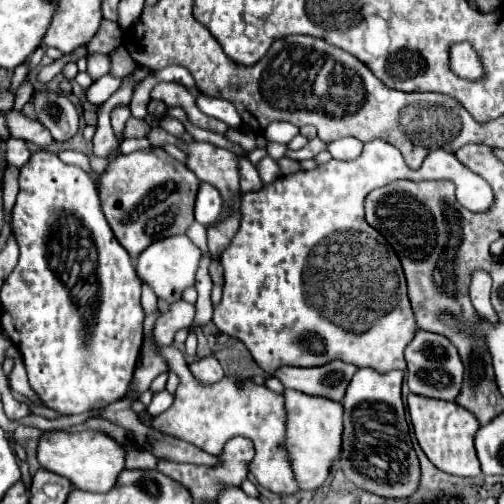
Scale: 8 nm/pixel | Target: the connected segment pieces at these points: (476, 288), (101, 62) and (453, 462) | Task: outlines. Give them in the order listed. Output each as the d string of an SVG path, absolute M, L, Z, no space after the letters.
M475 272L471 280L471 302L475 310L485 316L491 322L497 322L497 314L493 306L489 304L489 290L491 290L491 278L487 272Z
M95 54L95 56L89 56L87 58L87 72L93 80L101 78L103 74L109 72L109 56L103 56L103 54Z
M409 394L407 396L407 406L409 406L409 416L411 424L417 436L417 442L421 450L427 454L427 458L443 472L455 474L455 476L479 476L479 460L475 454L473 438L479 428L477 418L461 408L455 402L445 402L445 400L435 400L435 398L423 398Z

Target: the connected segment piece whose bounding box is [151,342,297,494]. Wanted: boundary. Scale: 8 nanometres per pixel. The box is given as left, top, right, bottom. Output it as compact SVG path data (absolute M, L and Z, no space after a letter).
M157 342L155 348L157 354L169 366L169 370L173 370L179 376L181 384L175 392L173 406L165 410L161 416L155 416L151 420L151 426L161 430L163 434L185 440L213 456L223 450L223 444L227 440L235 436L245 436L255 444L255 458L251 460L249 470L257 478L257 482L275 494L297 492L297 482L293 478L287 452L283 448L283 438L285 438L283 396L271 392L265 386L257 386L249 380L245 380L243 388L239 388L237 378L227 378L227 376L213 386L201 386L191 376L181 350L177 350L175 346L161 346Z

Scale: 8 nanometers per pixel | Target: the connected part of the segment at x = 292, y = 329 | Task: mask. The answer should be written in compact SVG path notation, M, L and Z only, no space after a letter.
M383 140L365 142L363 152L355 160L335 160L335 158L331 158L327 164L319 164L315 170L301 170L301 172L295 172L295 174L289 174L289 176L279 176L275 182L265 184L261 190L247 192L245 196L241 196L241 226L239 226L233 242L229 244L229 248L221 254L221 264L223 264L223 270L225 270L225 286L223 286L223 300L215 306L213 322L223 334L239 338L249 348L255 362L267 374L273 374L273 370L277 370L279 366L325 366L333 360L343 360L343 362L355 364L357 368L375 368L377 372L385 372L385 374L391 372L391 370L405 370L403 350L411 342L411 338L417 330L413 310L411 310L411 304L409 304L409 298L407 298L405 276L403 276L397 254L387 244L387 240L375 228L371 228L365 222L365 212L363 212L363 200L371 190L375 190L377 186L391 184L399 178L409 178L409 180L443 180L443 178L449 178L457 186L457 201L461 202L463 207L471 210L471 212L483 212L493 204L491 186L481 176L471 172L467 166L463 166L455 158L455 154L445 152L441 148L433 150L433 152L429 152L429 156L425 158L425 162L419 170L411 170L405 164L401 152L395 146L391 146Z

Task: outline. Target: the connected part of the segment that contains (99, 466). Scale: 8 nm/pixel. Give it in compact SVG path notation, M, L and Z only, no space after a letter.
M49 430L43 432L39 440L37 460L41 468L55 472L63 478L69 478L73 488L87 490L87 492L107 492L115 484L117 474L123 470L123 448L107 434L101 432Z

